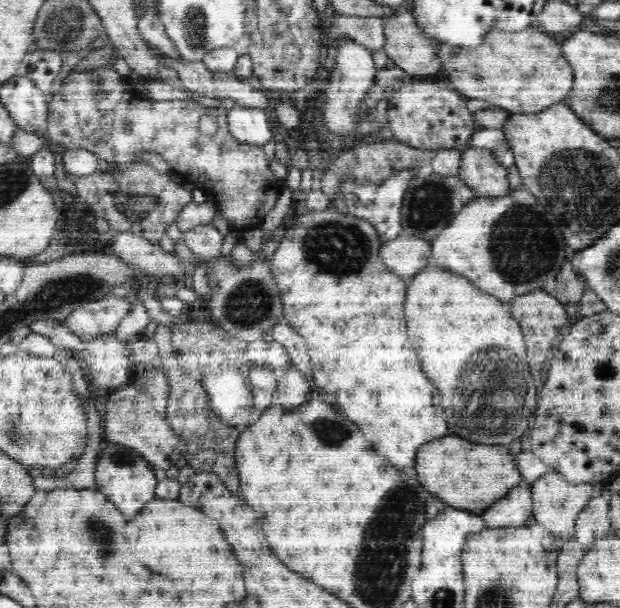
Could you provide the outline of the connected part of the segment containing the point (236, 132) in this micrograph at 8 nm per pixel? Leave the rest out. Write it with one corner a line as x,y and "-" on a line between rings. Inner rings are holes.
234,104
227,112
227,123
230,135
240,143
263,146
273,138
272,124
263,108

